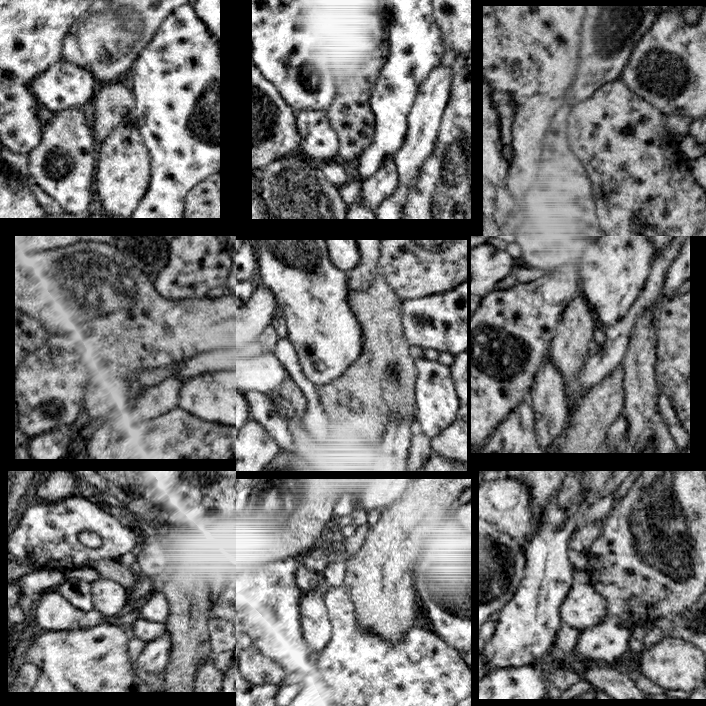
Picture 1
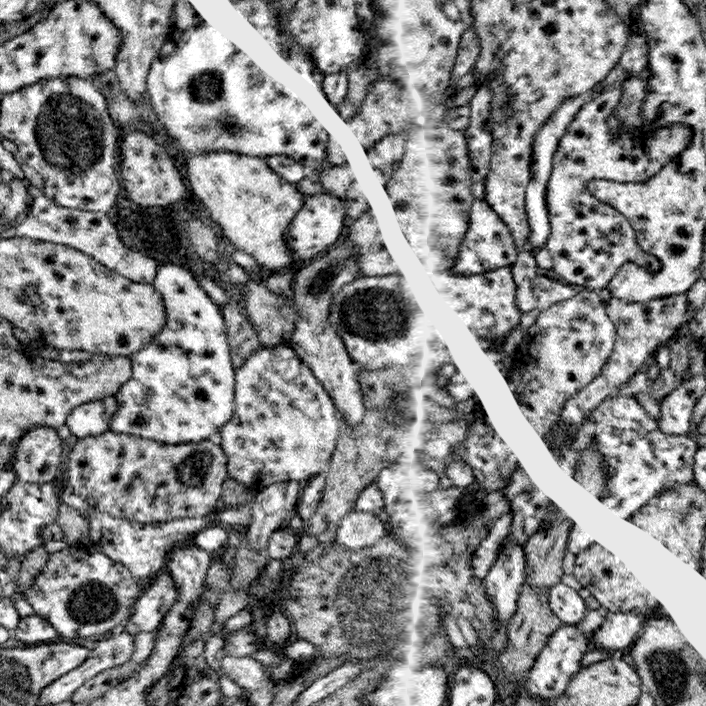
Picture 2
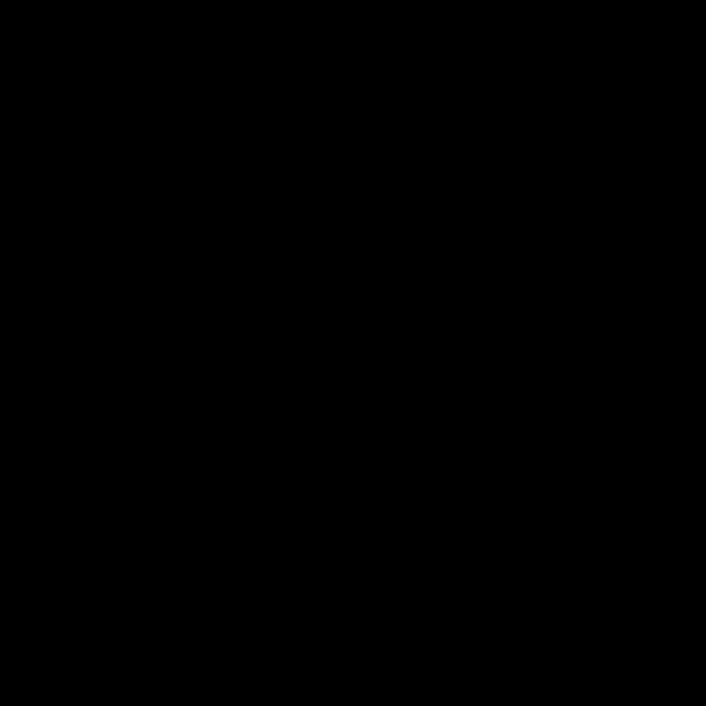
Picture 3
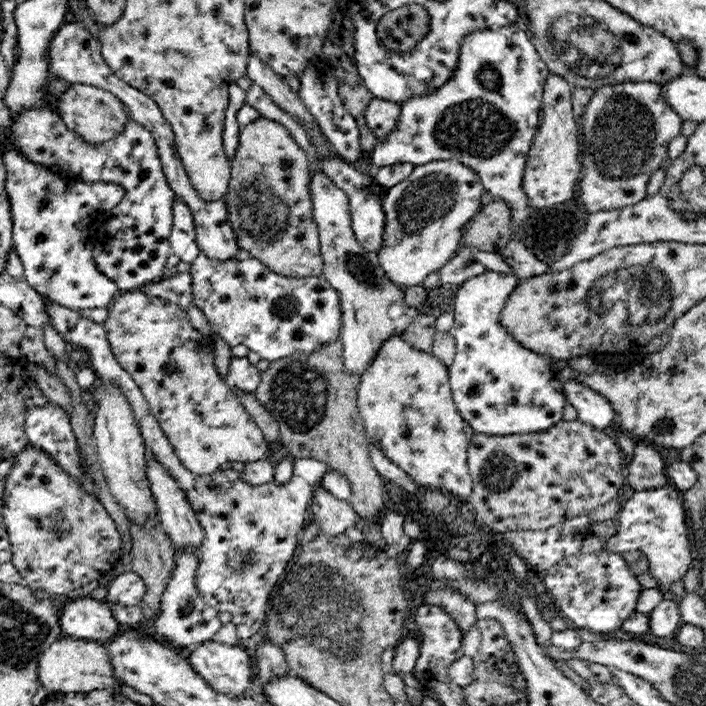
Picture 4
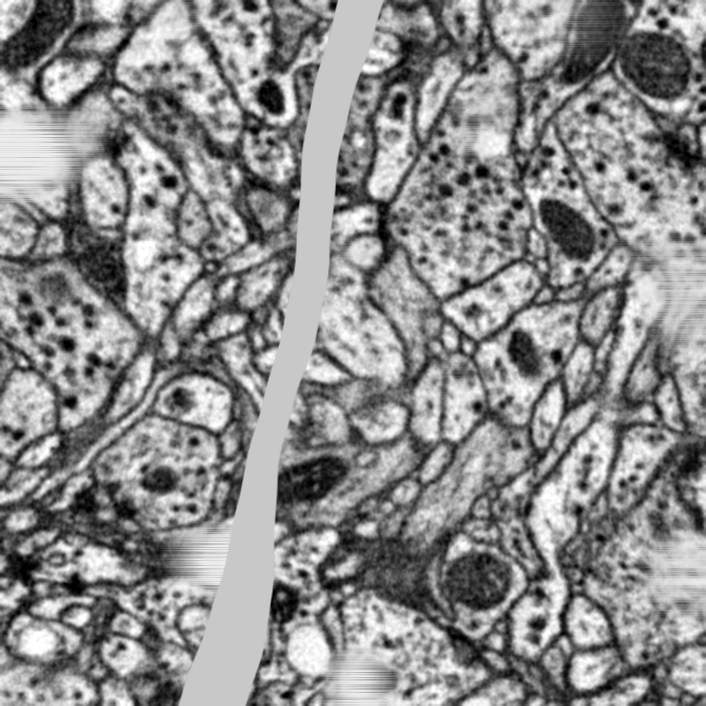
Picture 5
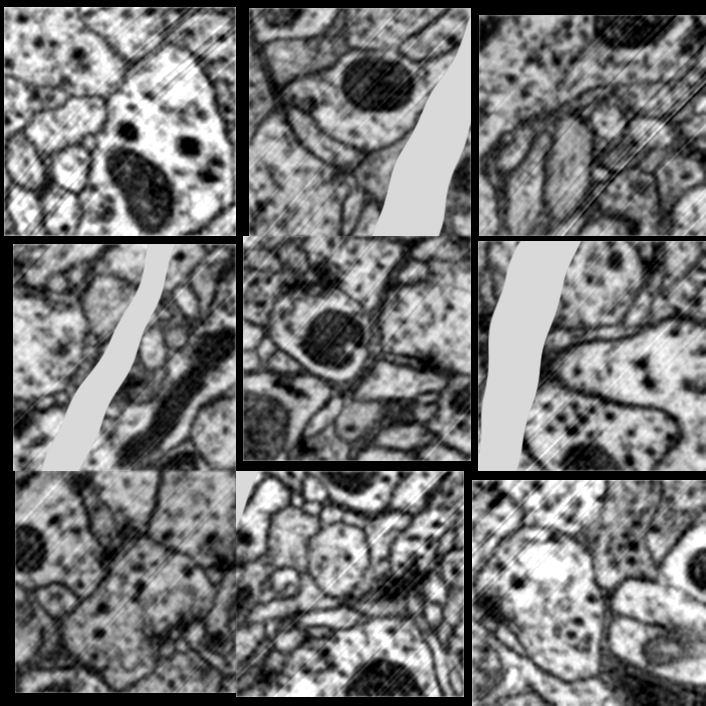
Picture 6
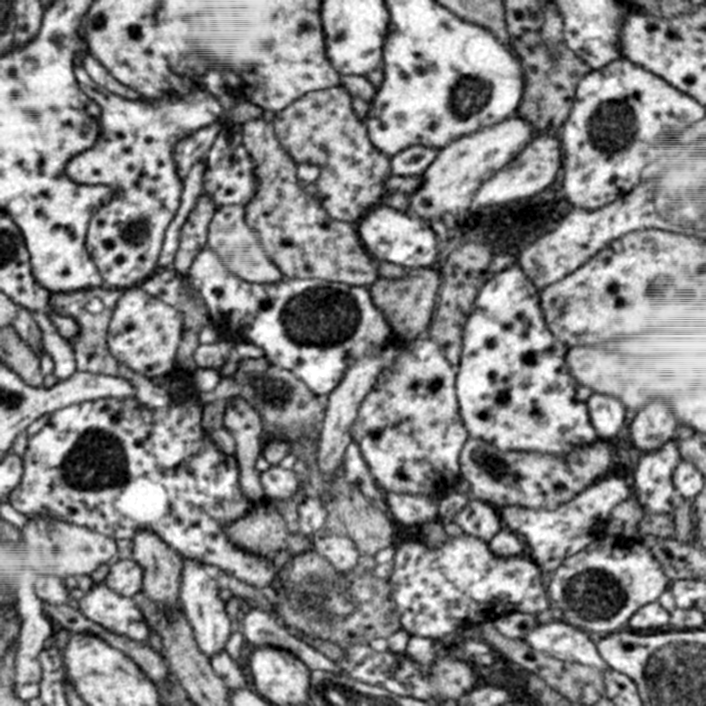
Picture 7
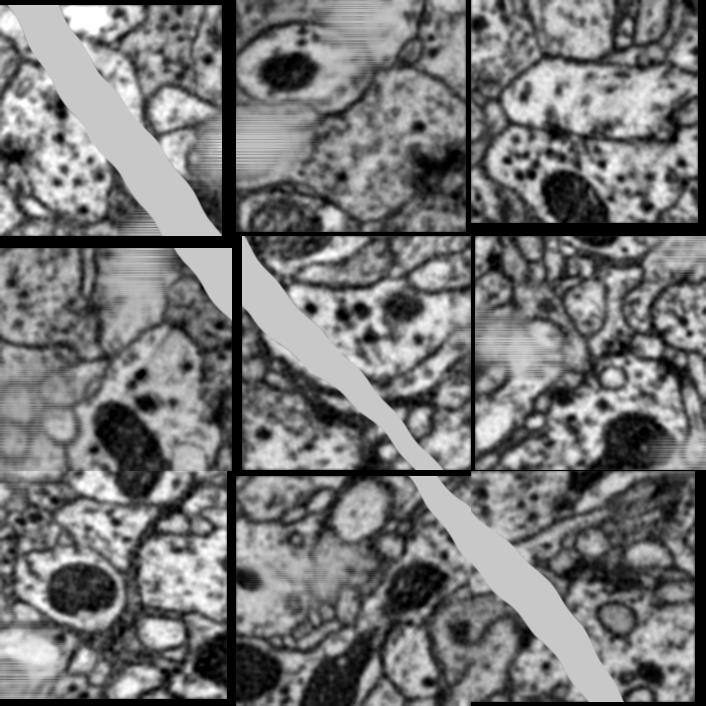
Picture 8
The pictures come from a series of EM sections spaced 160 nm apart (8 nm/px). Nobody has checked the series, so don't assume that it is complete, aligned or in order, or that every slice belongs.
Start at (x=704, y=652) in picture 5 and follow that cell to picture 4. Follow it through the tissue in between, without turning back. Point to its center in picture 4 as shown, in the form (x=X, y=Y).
(x=71, y=665)

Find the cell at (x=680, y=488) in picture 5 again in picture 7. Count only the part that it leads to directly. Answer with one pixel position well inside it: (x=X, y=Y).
(x=3, y=480)

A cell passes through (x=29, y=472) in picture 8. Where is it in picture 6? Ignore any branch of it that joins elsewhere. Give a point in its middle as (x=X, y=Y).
(x=60, y=211)

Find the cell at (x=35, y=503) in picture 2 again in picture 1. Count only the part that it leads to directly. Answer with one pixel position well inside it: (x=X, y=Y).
(x=47, y=537)

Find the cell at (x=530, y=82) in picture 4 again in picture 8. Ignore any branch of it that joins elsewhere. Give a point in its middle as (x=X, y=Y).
(x=304, y=62)

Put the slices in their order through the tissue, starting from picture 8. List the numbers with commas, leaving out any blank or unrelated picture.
8, 6, 7, 2, 4, 1, 5

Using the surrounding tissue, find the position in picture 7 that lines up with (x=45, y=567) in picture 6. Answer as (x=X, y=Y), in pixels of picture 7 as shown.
(x=428, y=114)

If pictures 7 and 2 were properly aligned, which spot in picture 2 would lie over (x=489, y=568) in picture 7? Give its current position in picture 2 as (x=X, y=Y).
(x=199, y=571)

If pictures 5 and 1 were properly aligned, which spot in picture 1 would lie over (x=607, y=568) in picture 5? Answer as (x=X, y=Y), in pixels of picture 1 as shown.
(x=602, y=563)

